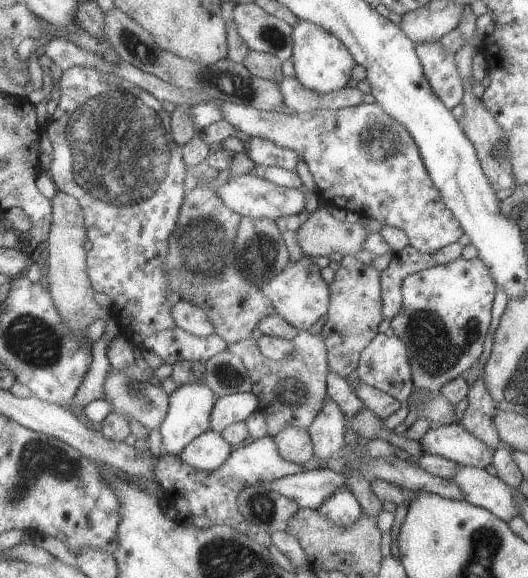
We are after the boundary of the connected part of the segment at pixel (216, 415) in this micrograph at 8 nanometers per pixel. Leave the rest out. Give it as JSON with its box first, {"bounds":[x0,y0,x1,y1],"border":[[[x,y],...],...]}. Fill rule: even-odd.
{"bounds":[210,392,257,433],"border":[[[250,392],[222,396],[211,413],[210,430],[222,433],[235,423],[246,422],[256,409],[257,399]]]}

